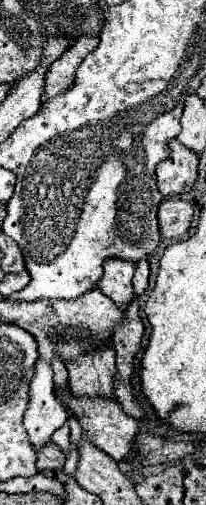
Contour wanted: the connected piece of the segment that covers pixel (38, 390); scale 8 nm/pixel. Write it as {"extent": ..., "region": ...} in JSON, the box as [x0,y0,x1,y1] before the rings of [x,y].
{"extent":[24,357,68,447],"region":[[[38,357],[38,361],[34,363],[34,377],[30,381],[30,399],[28,399],[28,409],[24,413],[24,427],[28,431],[28,437],[32,441],[34,447],[42,447],[44,443],[50,441],[50,435],[62,427],[68,421],[68,411],[64,409],[64,405],[56,399],[54,395],[54,381],[52,381],[54,373],[48,361],[42,361],[42,357]]]}

